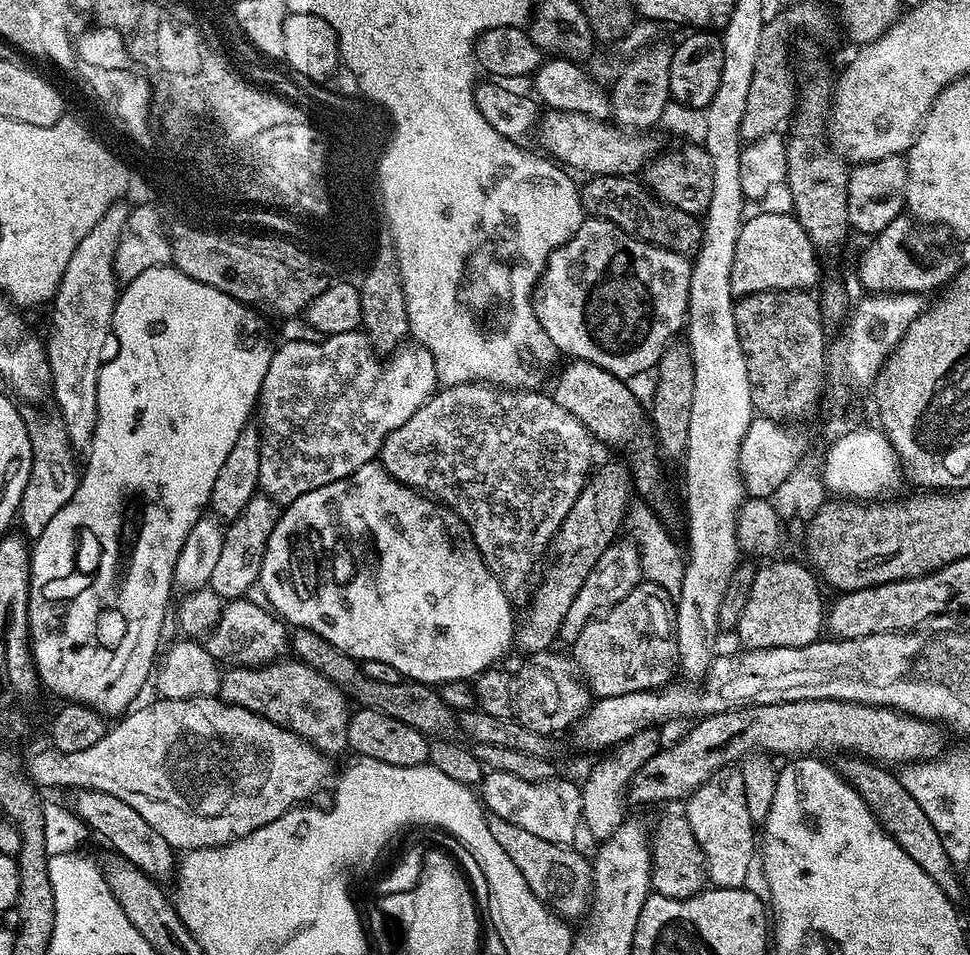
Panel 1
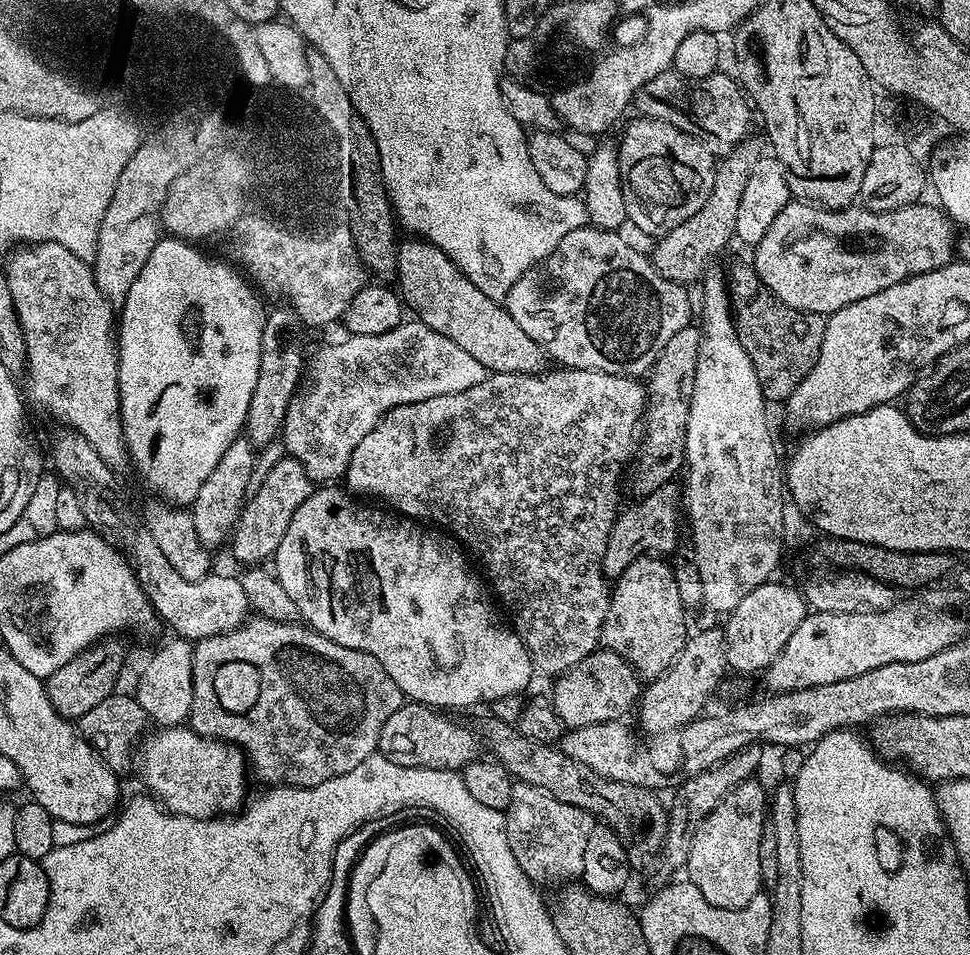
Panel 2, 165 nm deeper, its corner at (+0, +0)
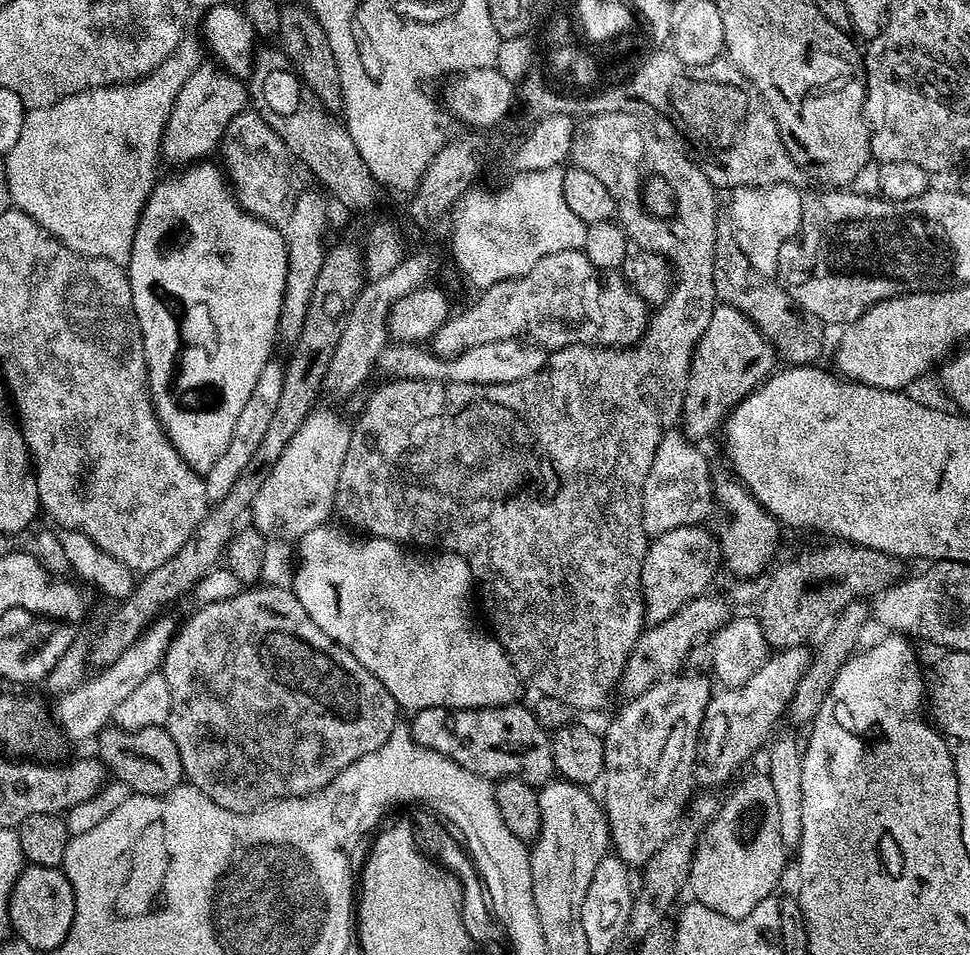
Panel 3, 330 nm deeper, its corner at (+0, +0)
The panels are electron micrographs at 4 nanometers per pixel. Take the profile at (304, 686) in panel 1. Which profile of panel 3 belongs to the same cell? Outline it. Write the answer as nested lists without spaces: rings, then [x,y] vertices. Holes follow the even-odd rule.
[[[252,586],[247,590],[241,590],[234,598],[226,598],[222,602],[210,602],[197,607],[195,611],[196,613],[185,624],[179,625],[176,635],[172,638],[172,645],[164,655],[162,671],[166,678],[166,686],[170,686],[170,718],[166,727],[170,738],[174,738],[174,746],[178,746],[184,780],[202,790],[206,798],[218,802],[222,810],[255,812],[256,809],[263,808],[274,800],[285,800],[291,796],[308,796],[311,792],[322,790],[330,782],[334,782],[334,778],[338,778],[338,774],[342,774],[346,766],[378,750],[378,746],[385,744],[392,731],[398,727],[396,720],[398,705],[390,690],[386,690],[386,686],[382,686],[382,682],[378,682],[378,678],[374,678],[374,674],[370,674],[370,670],[366,670],[366,666],[362,666],[362,662],[358,662],[354,654],[350,654],[342,645],[334,642],[334,638],[318,630],[314,618],[306,614],[306,606],[298,602],[291,588]]]

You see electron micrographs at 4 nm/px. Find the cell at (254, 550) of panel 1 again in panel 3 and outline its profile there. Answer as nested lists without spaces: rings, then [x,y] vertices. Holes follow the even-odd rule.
[[[316,406],[298,426],[298,434],[290,438],[282,458],[278,458],[270,478],[258,490],[250,513],[250,524],[268,540],[299,541],[310,530],[329,523],[336,506],[338,474],[342,474],[342,462],[346,462],[346,450],[350,446],[352,429],[332,408]]]

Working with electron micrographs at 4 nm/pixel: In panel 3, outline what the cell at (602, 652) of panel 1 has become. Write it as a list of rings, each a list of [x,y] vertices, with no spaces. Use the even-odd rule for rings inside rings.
[[[695,524],[682,526],[678,530],[666,530],[666,534],[649,543],[640,579],[640,594],[644,598],[644,614],[649,625],[669,620],[682,610],[682,606],[709,591],[708,583],[722,557],[717,537],[713,533],[711,536],[706,529]]]

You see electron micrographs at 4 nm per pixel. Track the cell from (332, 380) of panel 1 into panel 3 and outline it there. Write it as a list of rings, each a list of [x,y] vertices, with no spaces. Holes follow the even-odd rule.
[[[520,338],[486,342],[447,358],[437,356],[435,352],[419,343],[397,343],[395,346],[384,349],[378,361],[378,368],[379,371],[385,372],[385,377],[398,380],[449,380],[467,384],[505,384],[530,378],[530,374],[538,374],[538,370],[542,370],[547,364],[548,357],[549,353],[539,344],[525,342]]]

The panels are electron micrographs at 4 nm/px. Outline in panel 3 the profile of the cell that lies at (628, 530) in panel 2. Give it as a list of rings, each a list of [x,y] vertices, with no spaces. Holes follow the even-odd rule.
[[[680,430],[667,432],[662,442],[658,442],[642,494],[642,522],[649,537],[655,538],[666,534],[666,530],[678,530],[682,526],[703,525],[714,509],[714,484],[708,478],[708,460],[696,448],[699,447]]]

